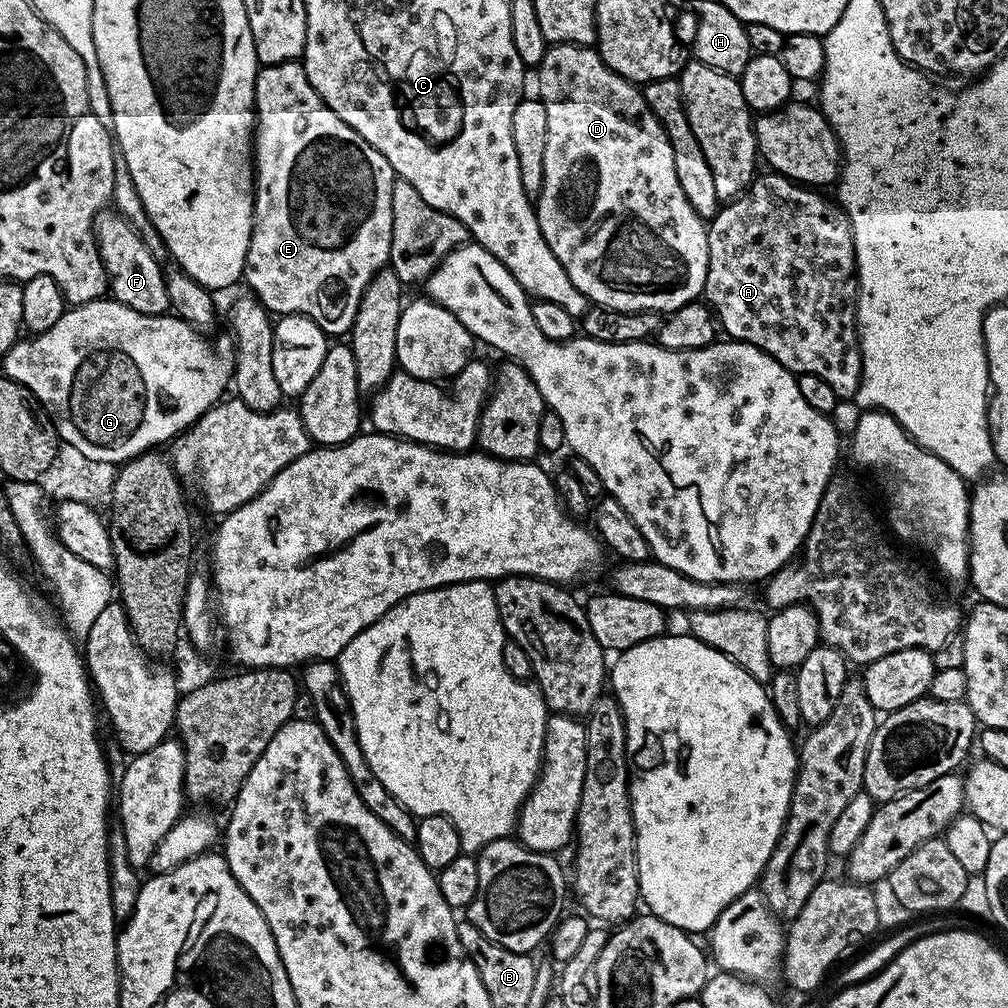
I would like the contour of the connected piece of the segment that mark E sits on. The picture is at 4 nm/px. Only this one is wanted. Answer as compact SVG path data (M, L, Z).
M291 60L281 64L265 64L256 73L256 126L254 129L254 218L250 246L244 259L243 283L248 283L251 295L255 296L269 313L277 317L305 316L310 318L322 329L329 338L344 338L351 333L352 323L358 314L358 302L362 302L362 294L372 279L380 273L381 268L388 264L390 258L390 230L392 215L390 214L390 190L394 190L394 175L390 162L362 134L358 134L334 114L324 102L323 95L317 92L312 81L306 78L303 63Z

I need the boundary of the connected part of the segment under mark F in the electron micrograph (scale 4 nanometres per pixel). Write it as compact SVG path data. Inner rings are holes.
M105 210L96 216L96 244L108 275L111 299L138 310L138 314L162 316L169 311L170 294L166 294L165 269L160 268L157 253L151 252L140 234L115 210Z

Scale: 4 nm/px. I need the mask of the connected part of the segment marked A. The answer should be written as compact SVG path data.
M779 174L757 175L750 187L735 200L725 203L717 211L708 224L708 269L706 270L706 286L702 296L709 308L712 309L719 327L728 331L727 335L733 340L741 340L743 344L752 344L758 350L770 354L787 372L799 374L818 374L834 390L837 401L851 401L860 388L860 346L858 329L856 327L856 298L858 281L856 278L856 251L852 237L852 224L844 209L835 199L827 200L819 196L819 191L798 184L794 180Z

